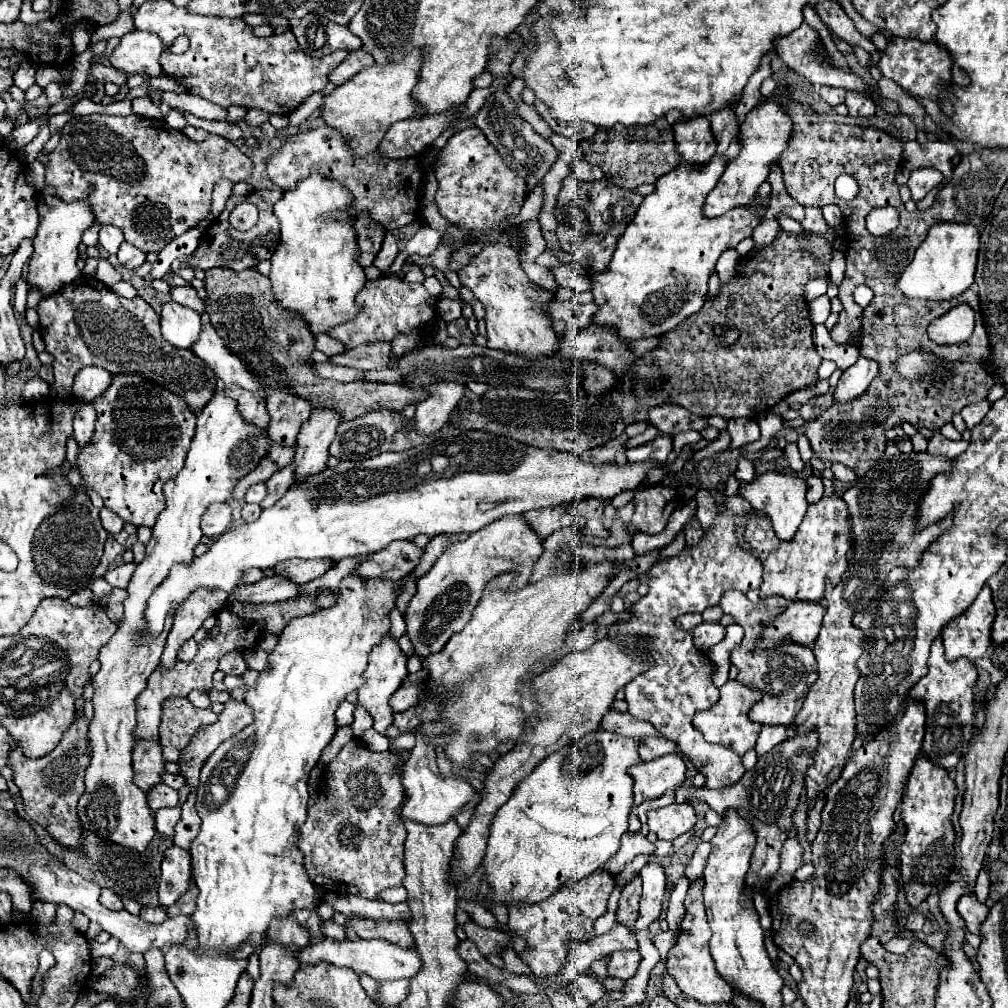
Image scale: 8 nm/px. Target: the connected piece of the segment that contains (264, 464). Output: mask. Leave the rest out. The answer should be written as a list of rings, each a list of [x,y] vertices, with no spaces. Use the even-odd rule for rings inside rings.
[[[265,456],[253,472],[249,472],[245,478],[239,480],[237,488],[233,490],[233,496],[235,496],[237,500],[243,498],[243,496],[245,496],[245,490],[247,490],[249,486],[253,486],[253,484],[257,484],[257,482],[267,482],[275,472],[277,472],[277,464],[275,464],[269,456]]]

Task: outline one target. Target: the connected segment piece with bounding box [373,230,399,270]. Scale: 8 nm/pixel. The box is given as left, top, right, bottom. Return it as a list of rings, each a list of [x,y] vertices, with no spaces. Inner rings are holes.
[[[387,230],[387,232],[385,232],[385,240],[383,240],[383,246],[381,246],[381,250],[379,250],[379,254],[377,254],[377,258],[375,258],[373,264],[375,264],[379,270],[387,270],[387,268],[393,264],[393,260],[395,260],[397,254],[399,254],[397,240],[395,240],[393,232]]]

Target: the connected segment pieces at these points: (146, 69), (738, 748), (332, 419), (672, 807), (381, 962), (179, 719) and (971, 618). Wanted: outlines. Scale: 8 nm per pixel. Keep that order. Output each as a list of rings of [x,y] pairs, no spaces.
[[[131,30],[121,38],[121,44],[111,52],[109,62],[113,68],[127,74],[141,74],[145,78],[163,76],[159,56],[165,50],[161,38],[153,32]]]
[[[727,680],[721,686],[719,702],[705,712],[697,712],[697,716],[693,718],[693,726],[703,732],[707,742],[721,744],[725,748],[731,748],[735,754],[743,756],[747,750],[755,748],[755,742],[761,732],[761,724],[749,720],[749,710],[759,698],[761,698],[761,692],[757,692],[755,688],[745,688],[745,684],[741,684],[739,680]]]
[[[313,408],[309,420],[301,426],[297,436],[295,450],[295,476],[305,478],[325,468],[329,458],[329,444],[335,438],[335,430],[341,420],[337,420],[337,412],[329,412],[329,408]]]
[[[677,802],[647,812],[649,830],[663,840],[675,840],[677,836],[691,830],[695,822],[697,822],[695,810],[685,808],[685,804],[677,804]]]
[[[325,938],[319,944],[313,946],[305,946],[299,952],[299,962],[305,964],[317,964],[321,960],[327,960],[331,964],[337,966],[345,966],[345,968],[353,968],[357,974],[367,974],[373,980],[381,982],[381,980],[399,980],[399,978],[413,978],[419,970],[421,970],[421,956],[417,952],[417,948],[403,948],[399,944],[387,942],[387,940],[331,940]]]
[[[167,698],[163,702],[163,716],[159,724],[163,758],[167,762],[179,762],[197,730],[205,724],[213,724],[215,720],[217,714],[211,708],[195,708],[187,698]]]
[[[985,586],[975,602],[957,616],[957,620],[951,620],[943,628],[943,644],[947,660],[955,660],[959,656],[967,656],[973,662],[987,652],[991,646],[991,626],[993,626],[993,596],[989,592],[989,586]]]

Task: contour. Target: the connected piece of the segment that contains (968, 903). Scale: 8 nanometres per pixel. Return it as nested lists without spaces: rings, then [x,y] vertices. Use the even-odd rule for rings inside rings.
[[[971,892],[969,896],[961,896],[961,900],[957,902],[957,912],[965,920],[967,928],[973,934],[979,934],[979,926],[983,924],[983,920],[989,914],[989,906],[983,904],[983,902],[979,902],[977,896],[975,896],[975,892]]]

